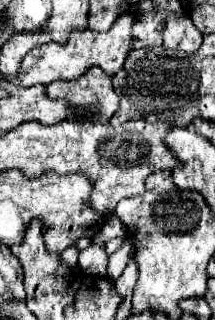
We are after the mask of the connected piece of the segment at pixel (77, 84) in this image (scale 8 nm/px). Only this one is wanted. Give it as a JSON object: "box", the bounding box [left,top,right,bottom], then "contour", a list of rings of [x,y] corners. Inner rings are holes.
{"box":[47,67,119,123],"contour":[[[89,67],[79,79],[53,81],[47,85],[47,95],[79,105],[83,117],[89,121],[97,119],[109,123],[119,107],[119,97],[111,85],[111,77],[99,67]]]}

